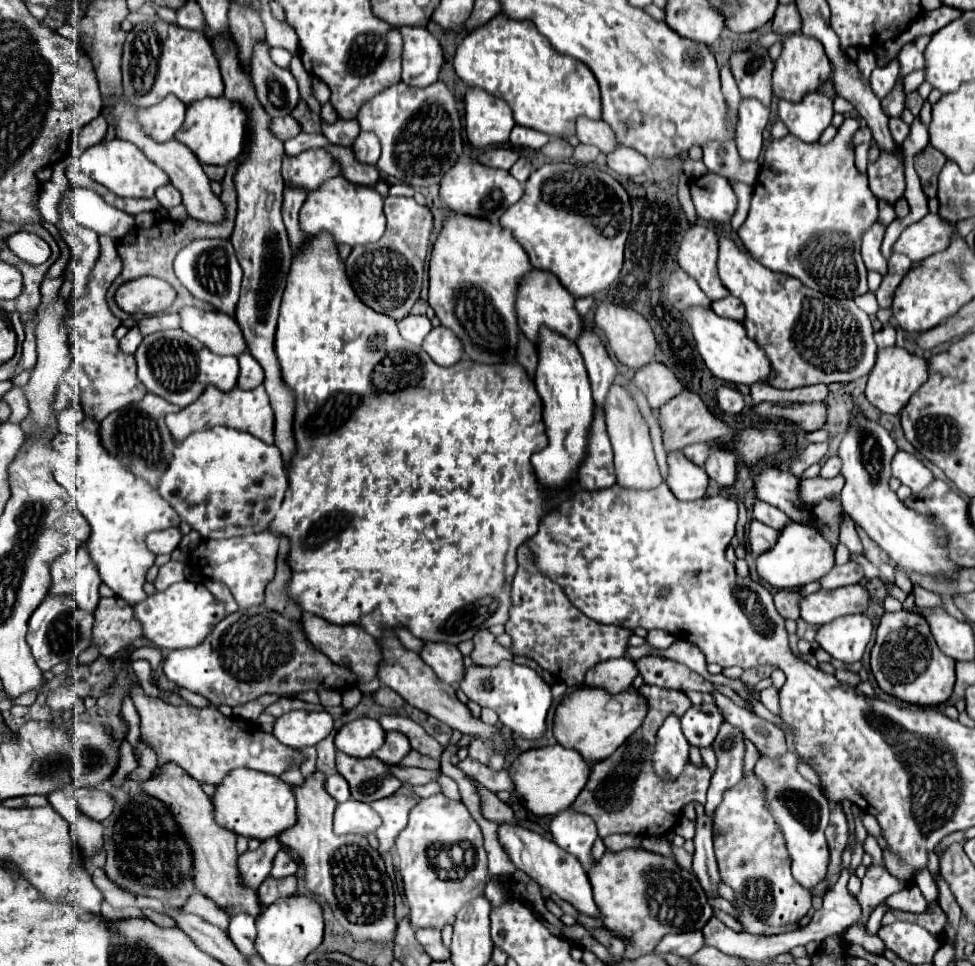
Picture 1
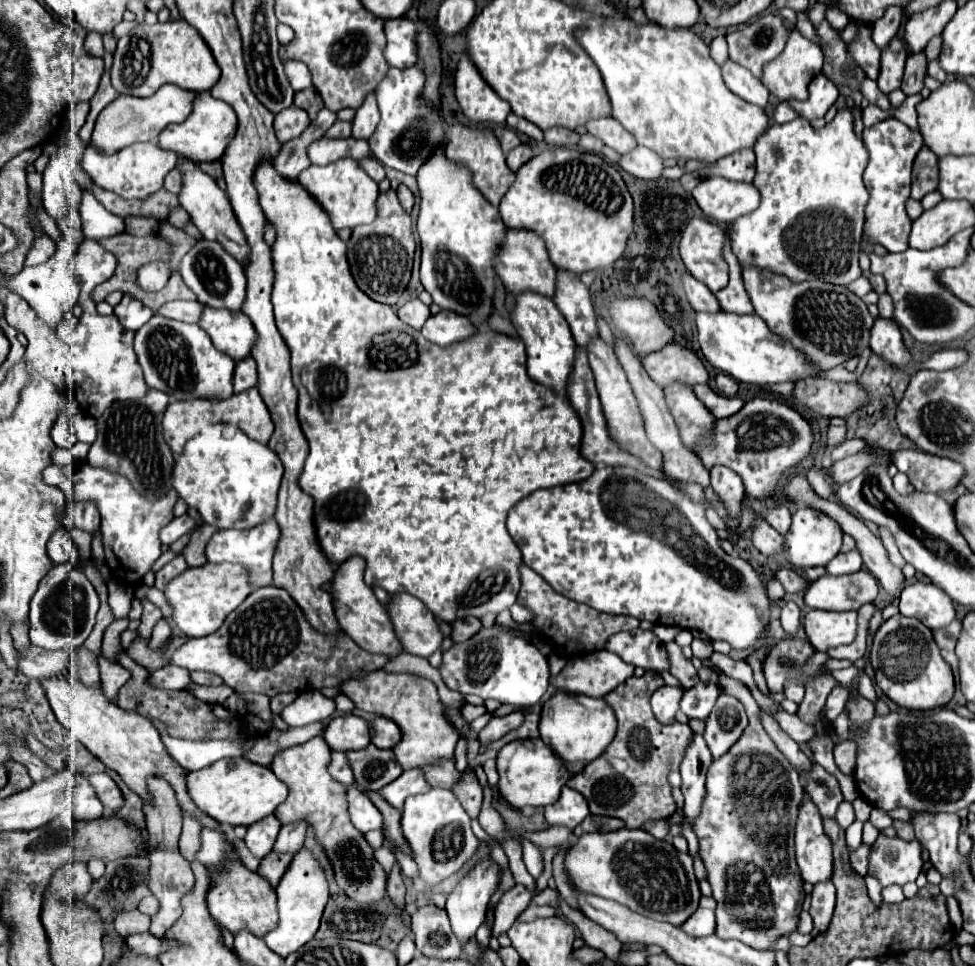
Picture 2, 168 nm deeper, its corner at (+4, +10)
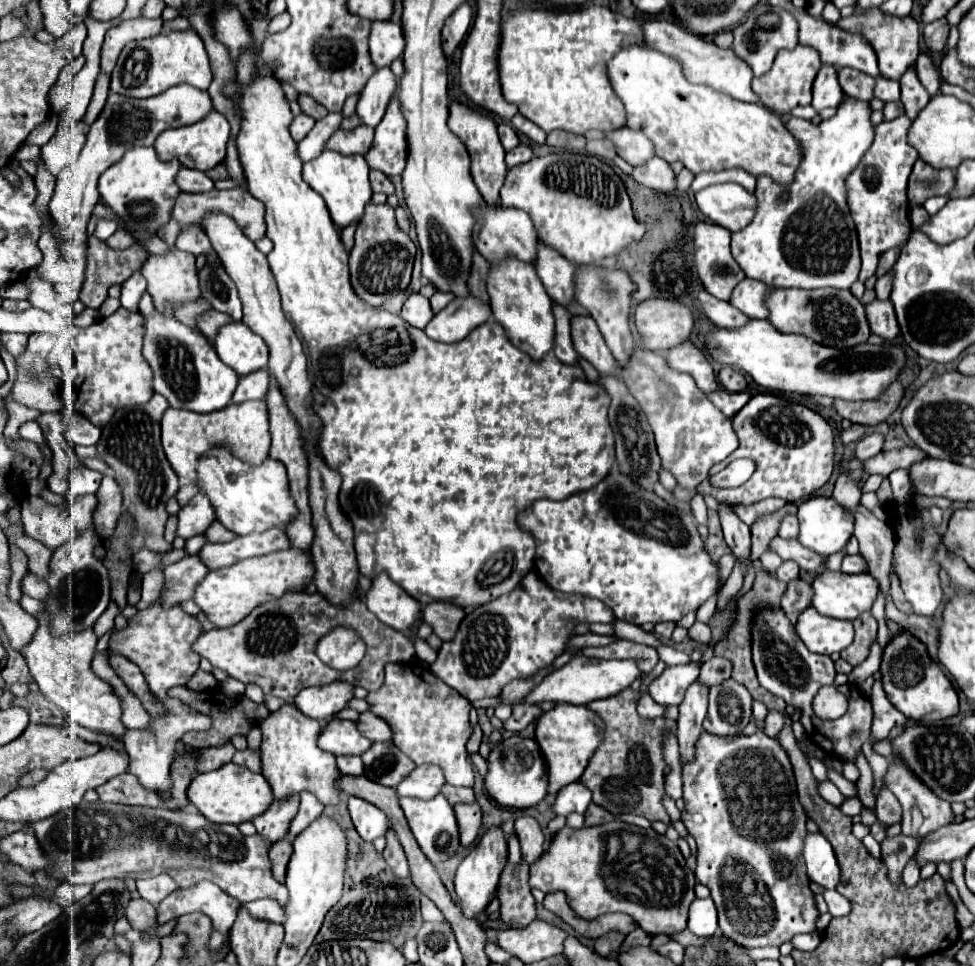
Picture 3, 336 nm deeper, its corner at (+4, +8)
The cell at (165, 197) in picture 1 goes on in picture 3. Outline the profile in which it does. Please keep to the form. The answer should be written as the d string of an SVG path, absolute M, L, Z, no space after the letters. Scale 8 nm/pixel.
M180 168L178 176L176 176L176 184L182 192L208 192L214 188L214 182L200 170L192 170L192 168Z

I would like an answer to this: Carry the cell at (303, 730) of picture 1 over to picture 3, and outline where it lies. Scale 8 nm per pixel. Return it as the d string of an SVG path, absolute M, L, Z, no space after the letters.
M330 684L324 688L306 688L294 698L296 708L314 720L332 718L346 708L352 698L352 684Z

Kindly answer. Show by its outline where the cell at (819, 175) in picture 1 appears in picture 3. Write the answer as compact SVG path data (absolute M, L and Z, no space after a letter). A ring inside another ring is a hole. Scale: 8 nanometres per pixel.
M846 98L834 118L822 120L814 126L810 120L790 118L786 122L788 132L796 138L802 150L802 162L790 184L778 184L770 176L758 176L756 198L758 210L754 220L732 234L732 256L744 270L746 278L760 280L776 288L850 288L858 280L860 272L860 250L858 232L846 202L846 178L856 170L866 150L874 140L874 126L870 124L868 102ZM788 194L786 200L782 196Z

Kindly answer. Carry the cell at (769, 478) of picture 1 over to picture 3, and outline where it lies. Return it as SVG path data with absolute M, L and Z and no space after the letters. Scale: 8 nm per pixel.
M892 564L892 568L890 568L890 598L892 598L892 602L896 604L898 610L910 612L910 606L908 606L906 600L904 600L904 592L902 592L902 588L900 588L900 580L898 580L898 574L896 574L894 564Z

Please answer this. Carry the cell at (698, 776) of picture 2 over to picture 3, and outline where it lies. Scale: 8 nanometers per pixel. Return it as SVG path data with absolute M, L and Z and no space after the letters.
M694 682L686 698L682 700L682 706L678 706L678 744L680 744L680 766L688 764L696 756L696 742L702 734L702 722L706 718L708 710L708 690L702 688L698 682Z

